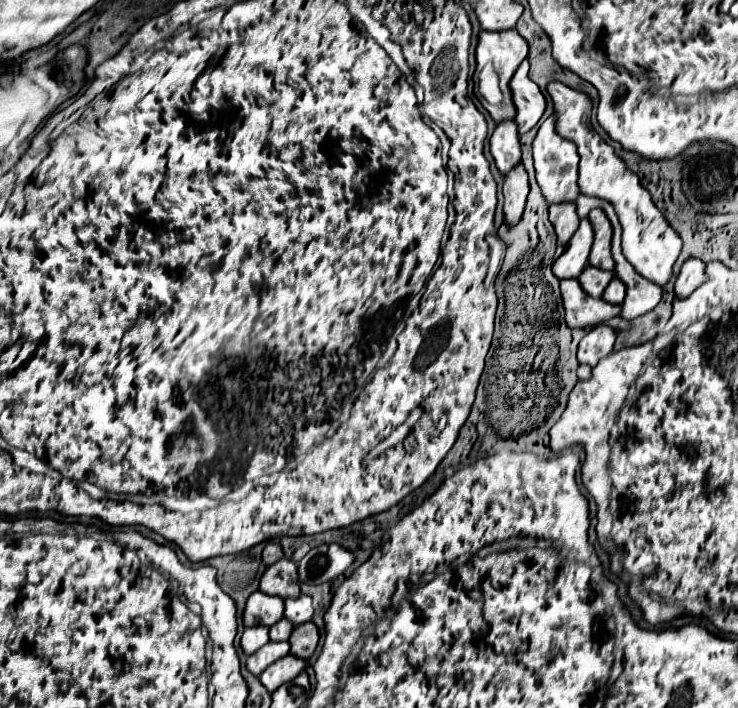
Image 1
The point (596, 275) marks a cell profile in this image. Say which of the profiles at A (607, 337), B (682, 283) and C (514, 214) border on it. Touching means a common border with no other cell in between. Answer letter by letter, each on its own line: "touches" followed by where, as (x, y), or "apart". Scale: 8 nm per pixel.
A: apart
B: apart
C: apart

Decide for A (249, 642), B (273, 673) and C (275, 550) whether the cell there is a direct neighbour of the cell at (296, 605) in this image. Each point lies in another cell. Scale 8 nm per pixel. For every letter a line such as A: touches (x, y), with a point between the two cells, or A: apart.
A: apart
B: apart
C: apart

